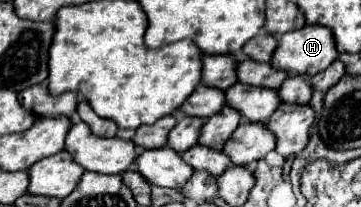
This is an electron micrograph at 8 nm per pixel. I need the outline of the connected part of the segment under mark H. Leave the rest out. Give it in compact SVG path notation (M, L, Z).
M305 25L279 37L273 63L275 67L283 67L291 73L315 75L327 69L337 57L339 51L335 47L331 29L327 31L323 25Z

